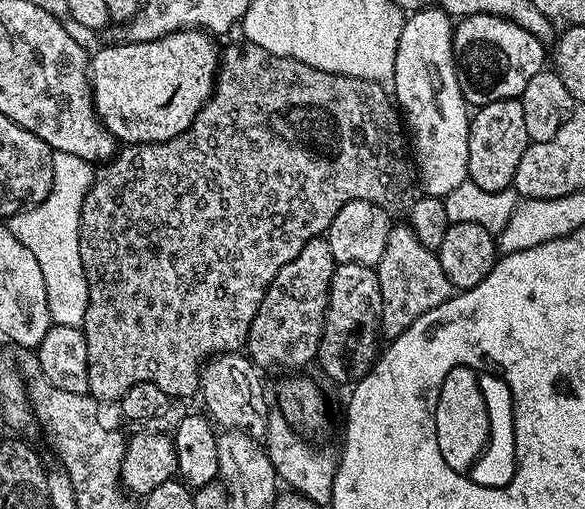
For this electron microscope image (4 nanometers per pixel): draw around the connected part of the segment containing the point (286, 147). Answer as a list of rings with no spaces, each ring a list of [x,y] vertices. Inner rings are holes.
[[[246,42],[244,46],[234,59],[224,60],[216,90],[187,130],[162,143],[138,146],[134,155],[126,159],[118,158],[102,166],[96,172],[93,188],[85,199],[81,211],[79,257],[83,261],[89,304],[83,330],[89,354],[89,395],[102,404],[116,404],[132,386],[140,383],[154,383],[169,397],[188,397],[196,391],[198,394],[203,383],[201,362],[212,355],[242,350],[246,346],[260,302],[276,274],[299,256],[312,238],[328,232],[343,205],[356,199],[390,205],[396,199],[403,198],[412,189],[413,183],[415,187],[415,167],[407,146],[407,131],[390,92],[385,92],[382,84],[374,83],[371,79],[327,73],[323,69],[300,63],[298,59],[267,53],[267,49],[251,42]]]

